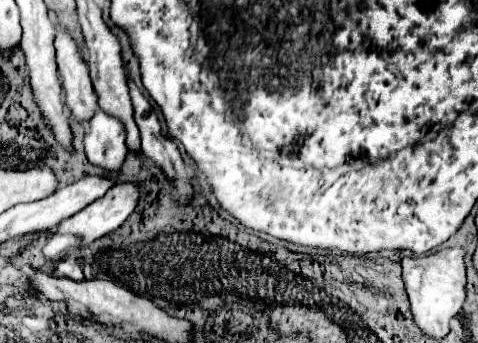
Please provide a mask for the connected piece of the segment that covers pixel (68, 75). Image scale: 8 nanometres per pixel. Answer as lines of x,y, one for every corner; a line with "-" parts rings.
56,28
56,60
58,60
58,72
62,78
62,90
64,90
64,104
70,108
74,120
78,124
88,126
90,118
98,110
98,100
94,86
90,82
88,66
78,54
78,46
68,36
66,30

